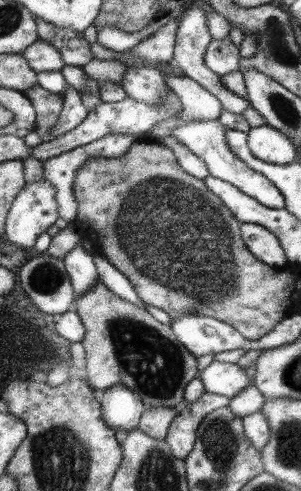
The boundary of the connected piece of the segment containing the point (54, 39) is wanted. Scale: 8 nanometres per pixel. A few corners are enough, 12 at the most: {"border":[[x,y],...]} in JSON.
{"border":[[35,16],[37,38],[49,42],[62,64],[84,67],[91,44],[67,28]]}

